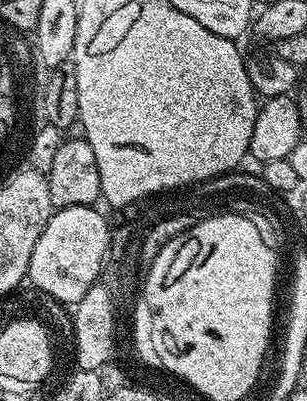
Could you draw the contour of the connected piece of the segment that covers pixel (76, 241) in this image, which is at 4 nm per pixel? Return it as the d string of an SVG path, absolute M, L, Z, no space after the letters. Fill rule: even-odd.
M67 205L58 208L49 220L41 244L35 247L29 264L28 276L33 277L40 292L51 296L65 307L76 306L91 287L98 284L101 264L109 249L111 225L92 205Z

